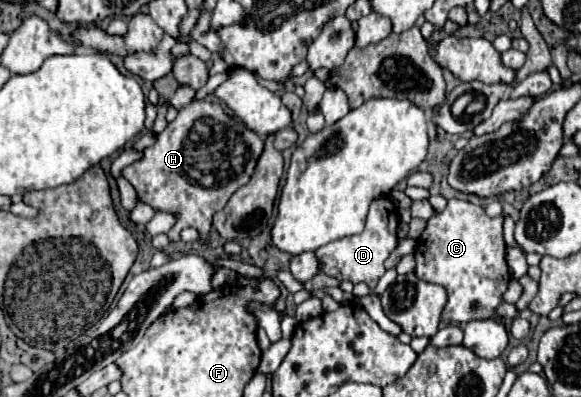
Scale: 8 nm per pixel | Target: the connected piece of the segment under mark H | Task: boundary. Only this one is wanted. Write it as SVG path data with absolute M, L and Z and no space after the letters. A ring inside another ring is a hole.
M192 101L190 105L178 111L176 119L166 125L166 129L158 135L156 143L144 149L142 159L122 169L122 177L136 189L138 199L142 203L150 205L156 211L176 213L178 221L168 231L170 243L180 241L180 233L186 227L196 227L200 231L200 239L204 239L210 233L212 215L228 203L234 191L238 191L242 185L250 181L262 151L264 151L264 141L254 131L250 131L236 115L228 115L220 103Z

